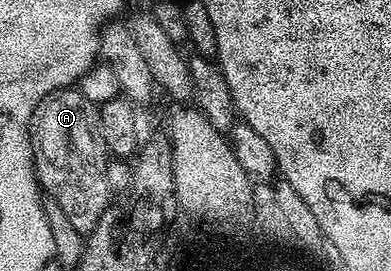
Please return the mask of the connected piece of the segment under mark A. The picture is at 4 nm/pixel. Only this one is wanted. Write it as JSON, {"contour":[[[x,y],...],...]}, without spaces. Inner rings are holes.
{"contour":[[[78,88],[51,92],[31,116],[31,146],[40,188],[58,203],[77,231],[90,229],[108,210],[106,178],[111,163],[103,140],[98,104]]]}

